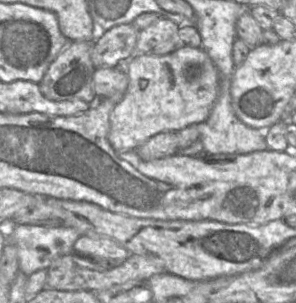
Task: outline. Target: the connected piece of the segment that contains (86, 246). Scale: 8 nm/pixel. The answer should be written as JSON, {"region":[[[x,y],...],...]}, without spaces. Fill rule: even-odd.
{"region":[[[80,236],[74,246],[75,253],[90,259],[114,259],[122,263],[126,261],[130,253],[112,239],[96,236]]]}

